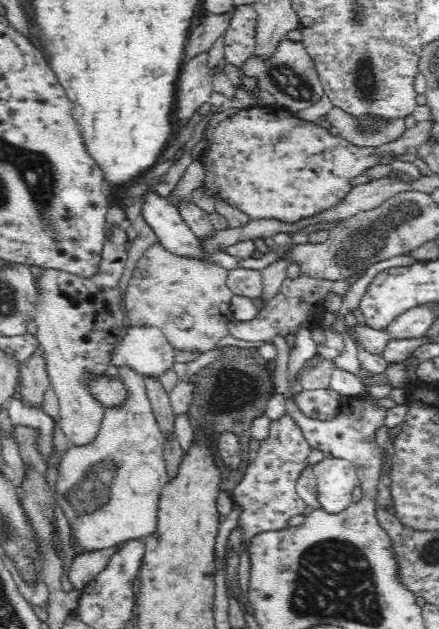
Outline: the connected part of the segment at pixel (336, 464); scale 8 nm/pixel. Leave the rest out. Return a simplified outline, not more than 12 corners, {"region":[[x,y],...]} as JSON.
{"region":[[326,455],[308,468],[322,508],[352,500],[347,460]]}

